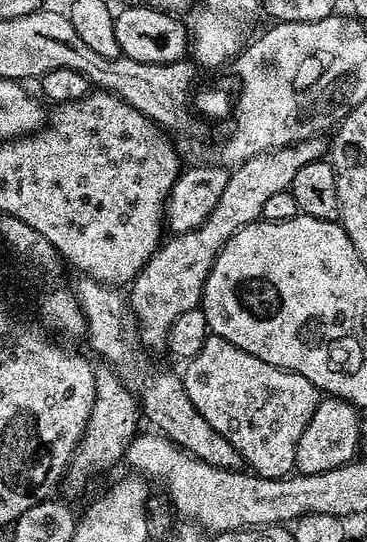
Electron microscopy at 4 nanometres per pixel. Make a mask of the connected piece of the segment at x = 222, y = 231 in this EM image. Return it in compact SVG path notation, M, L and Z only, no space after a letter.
M315 137L275 151L265 151L239 163L230 171L228 186L220 196L220 201L216 201L216 209L208 213L205 221L194 231L171 234L159 246L158 252L146 262L144 269L128 287L128 300L137 324L137 336L145 348L165 348L172 321L176 321L180 313L188 313L188 309L201 304L206 278L220 249L224 249L227 241L240 229L262 219L264 201L276 193L288 191L292 177L296 177L296 169L304 169L304 165L323 158L327 151L327 140Z

